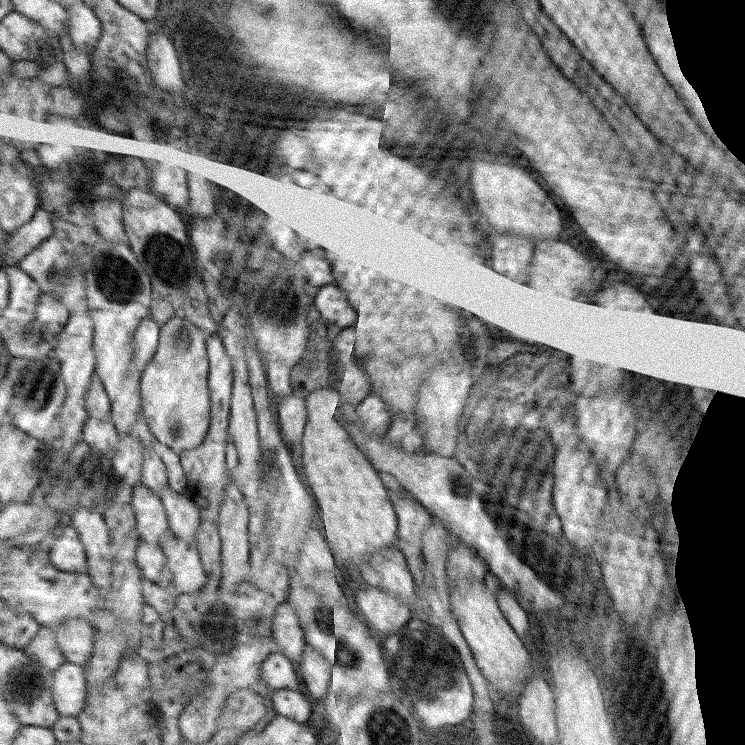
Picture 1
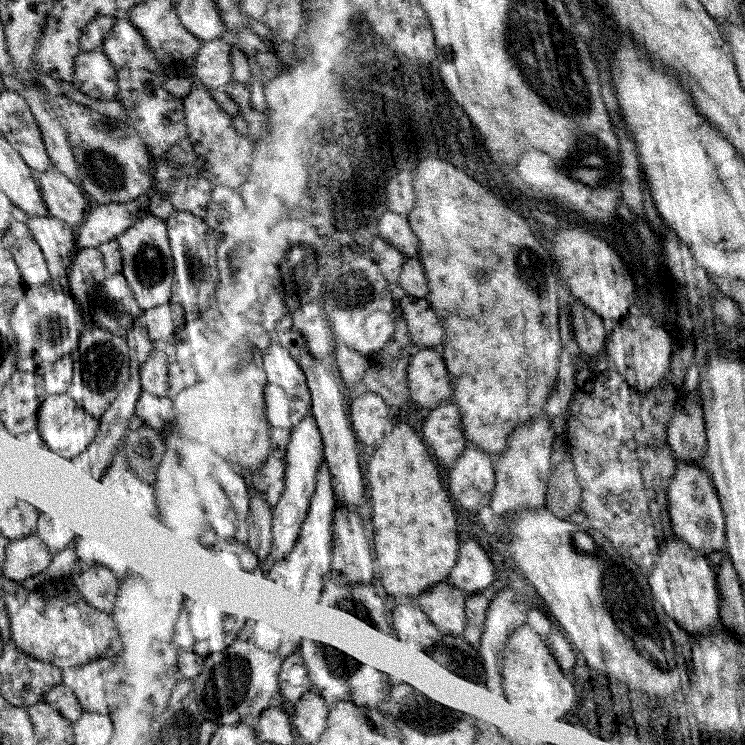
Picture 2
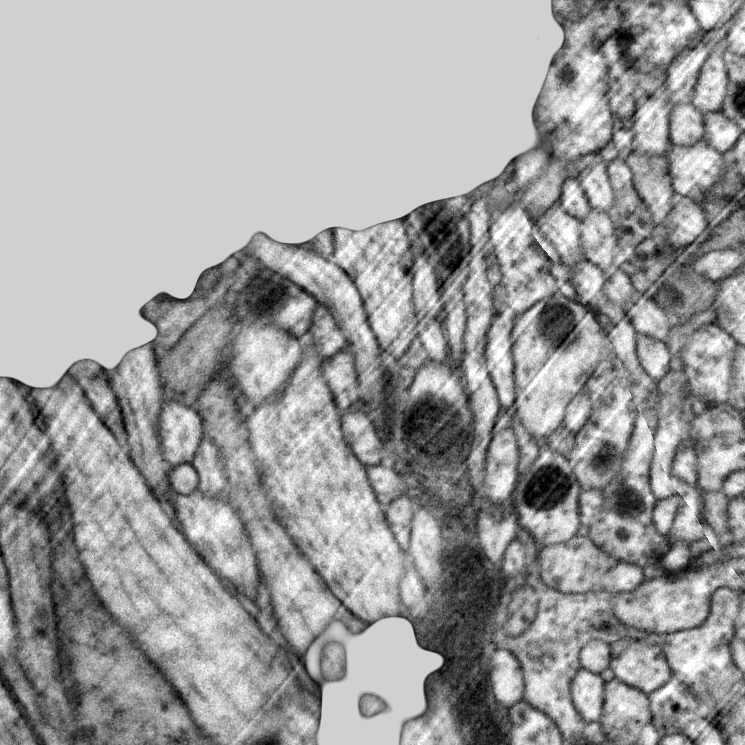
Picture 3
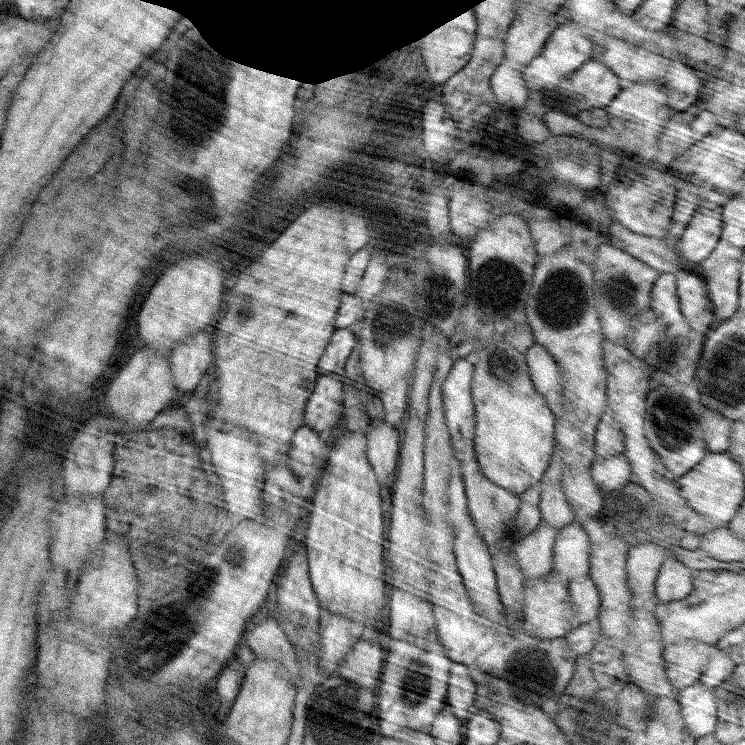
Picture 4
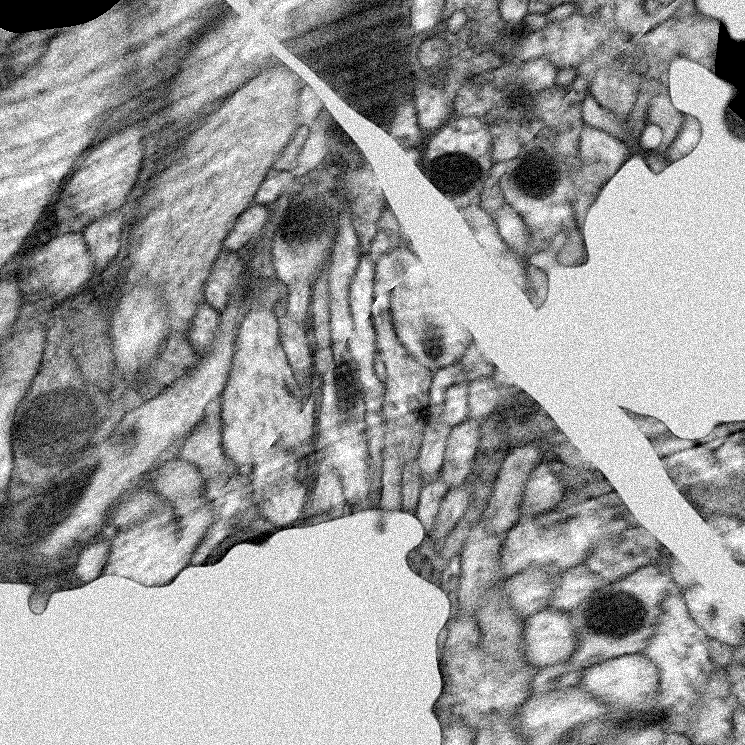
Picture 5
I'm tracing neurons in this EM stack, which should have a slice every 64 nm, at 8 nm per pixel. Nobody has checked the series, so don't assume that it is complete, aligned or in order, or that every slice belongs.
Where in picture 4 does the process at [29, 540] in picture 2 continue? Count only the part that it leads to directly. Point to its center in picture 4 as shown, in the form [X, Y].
[720, 545]

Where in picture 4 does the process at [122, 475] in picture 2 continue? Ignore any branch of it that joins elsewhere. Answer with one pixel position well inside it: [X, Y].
[643, 561]

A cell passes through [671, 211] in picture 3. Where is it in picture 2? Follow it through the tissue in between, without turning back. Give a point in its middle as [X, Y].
[98, 587]

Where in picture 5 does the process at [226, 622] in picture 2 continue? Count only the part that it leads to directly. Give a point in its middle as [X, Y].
[428, 501]

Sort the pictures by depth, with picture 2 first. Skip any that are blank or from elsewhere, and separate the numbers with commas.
2, 4, 1, 5, 3

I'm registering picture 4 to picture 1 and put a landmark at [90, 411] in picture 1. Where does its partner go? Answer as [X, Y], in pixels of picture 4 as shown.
[617, 452]

